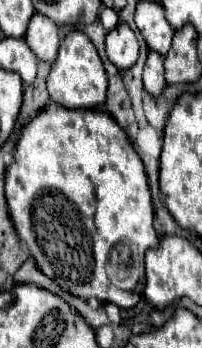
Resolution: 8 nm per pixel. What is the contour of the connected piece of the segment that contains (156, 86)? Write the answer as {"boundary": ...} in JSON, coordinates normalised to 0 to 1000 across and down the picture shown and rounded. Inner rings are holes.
{"boundary":[[[762,144],[733,149],[733,172],[723,172],[723,190],[713,190],[713,253],[723,264],[782,276],[812,247],[822,247],[822,230],[812,230],[812,190],[802,190],[802,161]]]}

